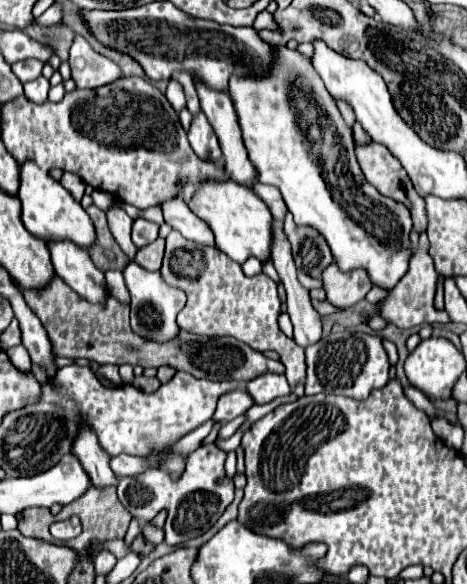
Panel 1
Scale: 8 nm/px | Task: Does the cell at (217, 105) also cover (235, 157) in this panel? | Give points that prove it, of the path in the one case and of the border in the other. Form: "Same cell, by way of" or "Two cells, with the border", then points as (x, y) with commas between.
Same cell, by way of (227, 131)

